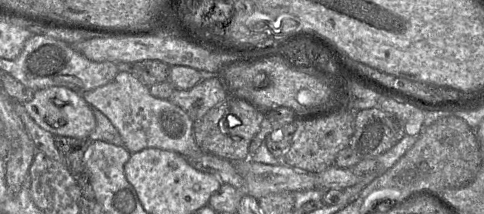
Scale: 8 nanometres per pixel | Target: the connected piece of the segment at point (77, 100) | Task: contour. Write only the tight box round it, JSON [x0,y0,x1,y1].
[24,87,96,139]

